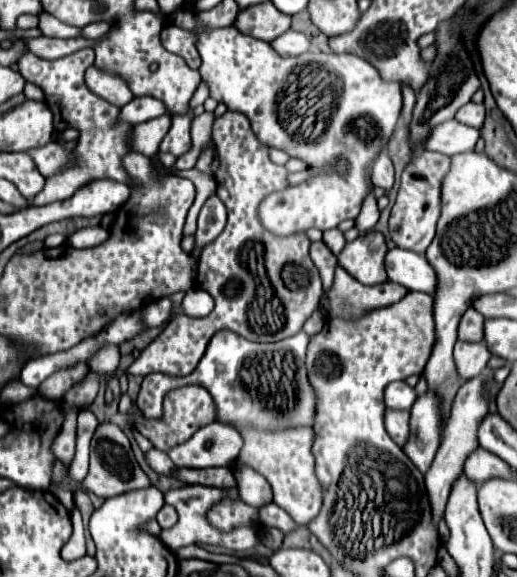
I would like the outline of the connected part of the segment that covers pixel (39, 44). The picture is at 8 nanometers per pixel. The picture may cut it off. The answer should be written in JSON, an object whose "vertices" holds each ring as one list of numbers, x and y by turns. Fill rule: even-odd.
{"vertices":[[105,34,98,40,85,40,85,38,69,38,69,40,59,40,59,38,45,38,45,36,39,36,39,38,31,38,27,44,29,44,29,50,39,56,39,58,45,58,45,60,55,60,55,58,63,58,71,52,77,52,81,48,87,48,87,46,93,46,97,42,101,42,107,37]]}

